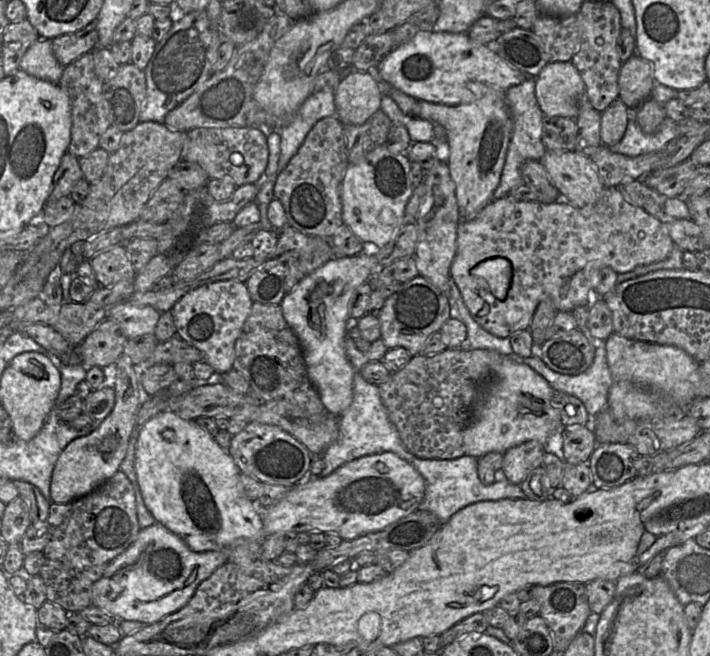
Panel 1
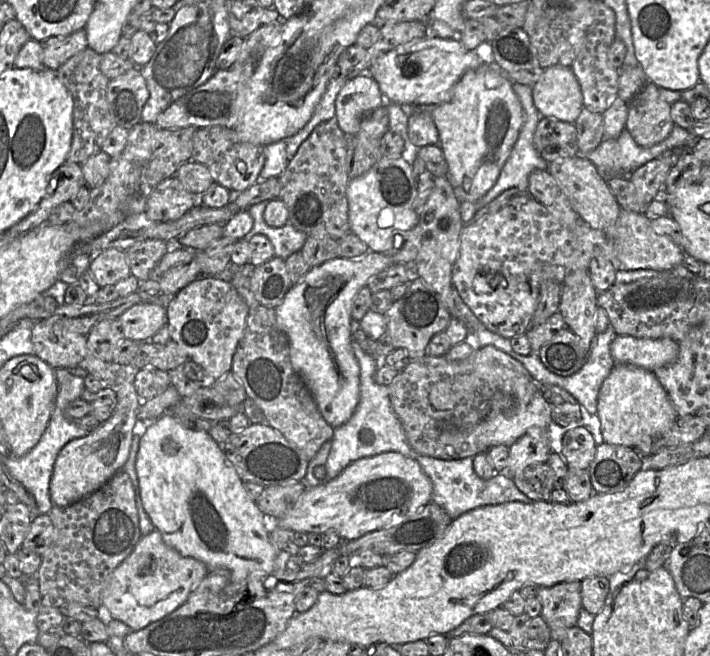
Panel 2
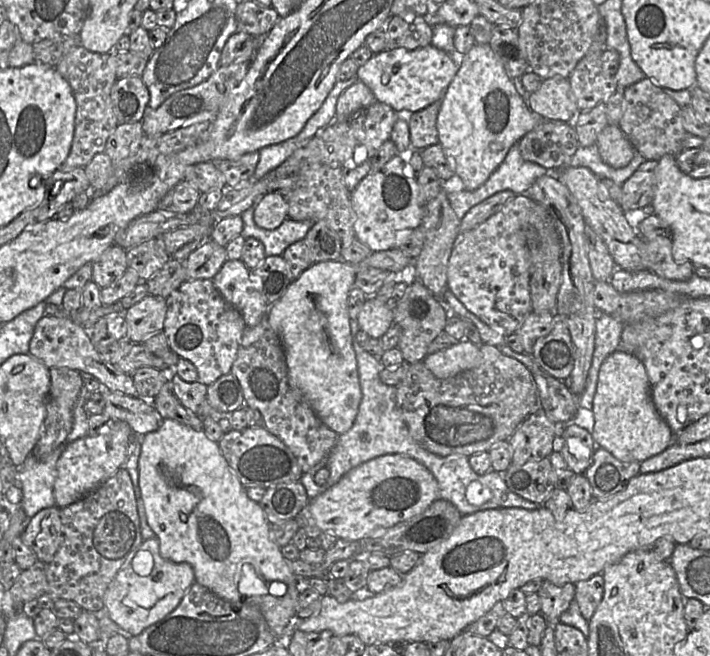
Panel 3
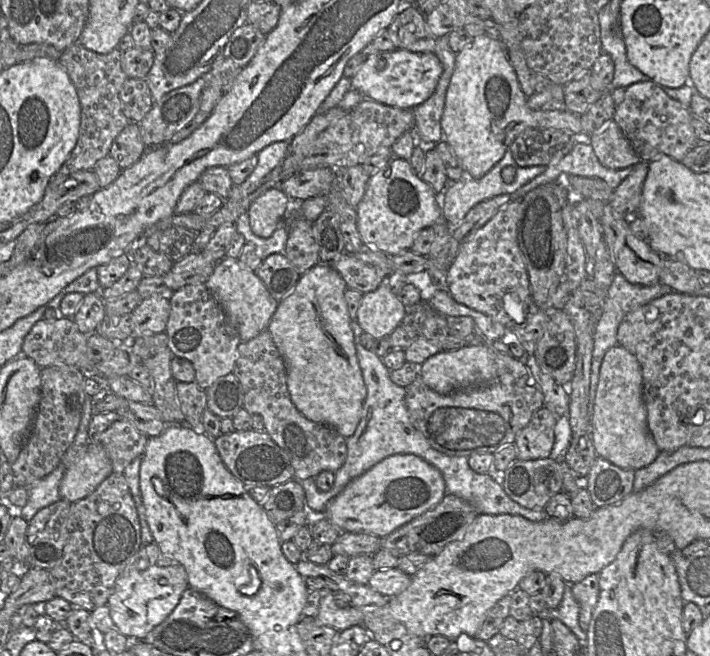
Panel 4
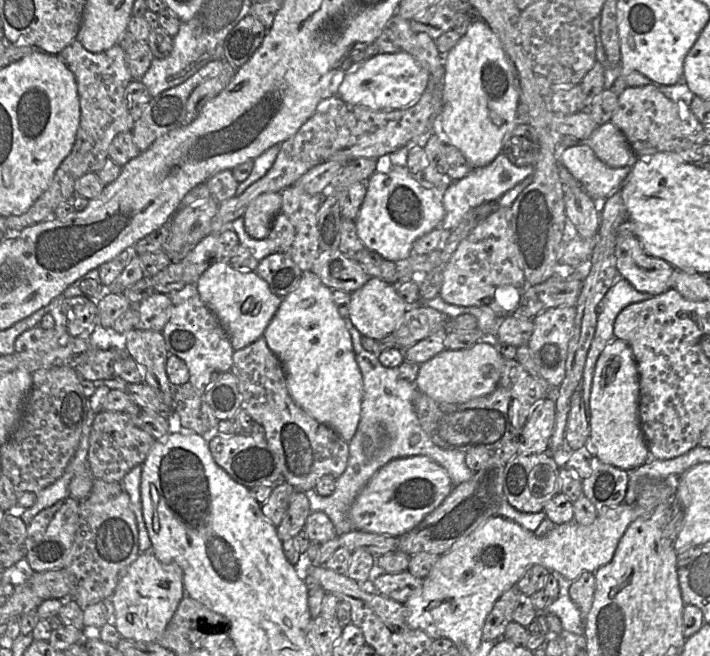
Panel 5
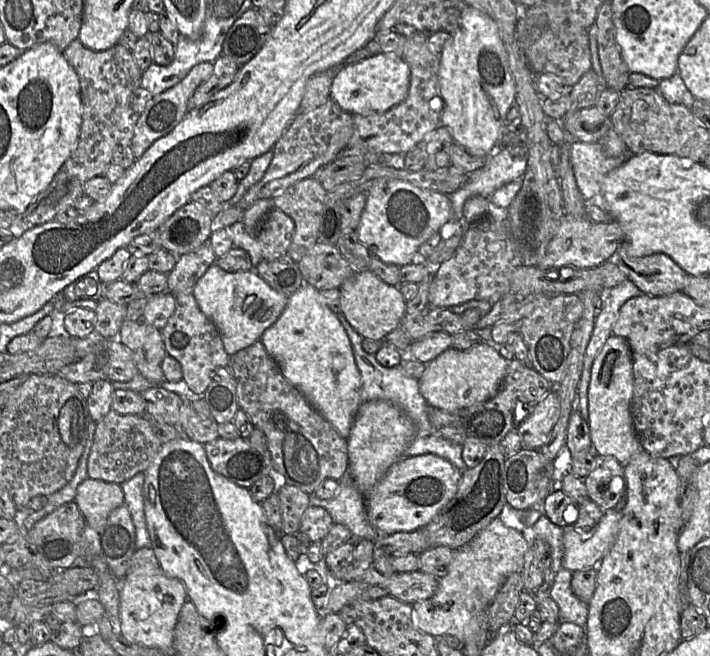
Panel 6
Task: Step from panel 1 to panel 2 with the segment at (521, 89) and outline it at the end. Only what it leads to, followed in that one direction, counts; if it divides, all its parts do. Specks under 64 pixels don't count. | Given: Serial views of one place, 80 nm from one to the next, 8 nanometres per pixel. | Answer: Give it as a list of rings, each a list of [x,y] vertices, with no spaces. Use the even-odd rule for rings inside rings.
[[[513,83],[513,90],[517,95],[520,104],[523,109],[524,121],[521,127],[517,141],[515,142],[513,149],[506,160],[499,177],[494,184],[494,186],[480,199],[475,202],[460,202],[459,210],[460,216],[464,224],[469,223],[474,220],[476,212],[481,209],[483,206],[491,202],[497,196],[499,196],[503,191],[509,188],[517,188],[522,191],[528,190],[528,179],[530,173],[535,169],[547,170],[548,162],[541,158],[533,145],[533,135],[536,130],[536,127],[543,117],[535,107],[532,97],[532,86],[531,85],[522,85],[519,83]]]

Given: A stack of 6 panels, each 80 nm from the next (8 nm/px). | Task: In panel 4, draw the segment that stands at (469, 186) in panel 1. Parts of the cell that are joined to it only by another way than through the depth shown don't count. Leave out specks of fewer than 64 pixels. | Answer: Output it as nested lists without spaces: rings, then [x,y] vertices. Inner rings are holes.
[[[486,34],[473,37],[471,43],[455,55],[455,67],[447,88],[441,129],[444,140],[453,148],[464,170],[472,178],[479,179],[499,162],[515,138],[530,128],[558,129],[572,134],[581,134],[580,115],[568,110],[533,110],[527,105],[527,97],[522,92],[515,71],[508,60],[501,40]]]

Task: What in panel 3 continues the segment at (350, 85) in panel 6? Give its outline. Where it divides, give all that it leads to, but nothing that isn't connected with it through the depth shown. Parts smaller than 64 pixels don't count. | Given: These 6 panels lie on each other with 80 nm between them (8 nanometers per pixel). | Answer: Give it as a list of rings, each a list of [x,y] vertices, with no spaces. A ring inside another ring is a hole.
[[[430,44],[414,50],[382,51],[360,66],[356,75],[372,90],[377,101],[389,105],[396,112],[403,109],[415,112],[443,99],[458,69],[459,65],[449,54]]]

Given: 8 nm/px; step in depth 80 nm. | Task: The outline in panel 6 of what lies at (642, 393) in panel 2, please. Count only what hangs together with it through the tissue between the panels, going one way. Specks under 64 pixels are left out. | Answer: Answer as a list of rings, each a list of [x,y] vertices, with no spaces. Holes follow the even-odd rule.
[[[611,335],[594,360],[588,390],[589,427],[597,455],[612,456],[625,466],[641,450],[633,424],[631,401],[634,389],[632,357],[625,339]]]

